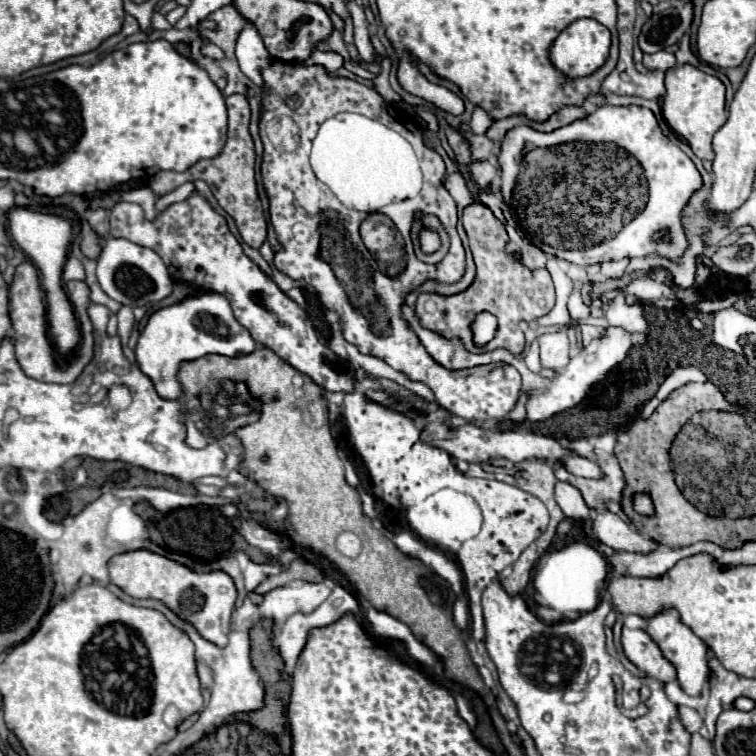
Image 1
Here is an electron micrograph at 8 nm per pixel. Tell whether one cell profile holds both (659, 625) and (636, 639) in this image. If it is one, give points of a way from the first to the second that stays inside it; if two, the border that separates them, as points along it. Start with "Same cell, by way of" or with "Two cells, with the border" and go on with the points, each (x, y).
Two cells, with the border (645, 630), (650, 635), (650, 638), (658, 644), (664, 658), (674, 665), (677, 672), (677, 681)

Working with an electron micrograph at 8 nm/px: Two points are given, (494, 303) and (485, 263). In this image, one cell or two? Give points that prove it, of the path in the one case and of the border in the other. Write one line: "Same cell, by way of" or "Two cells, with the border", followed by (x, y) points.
Same cell, by way of (491, 304)

